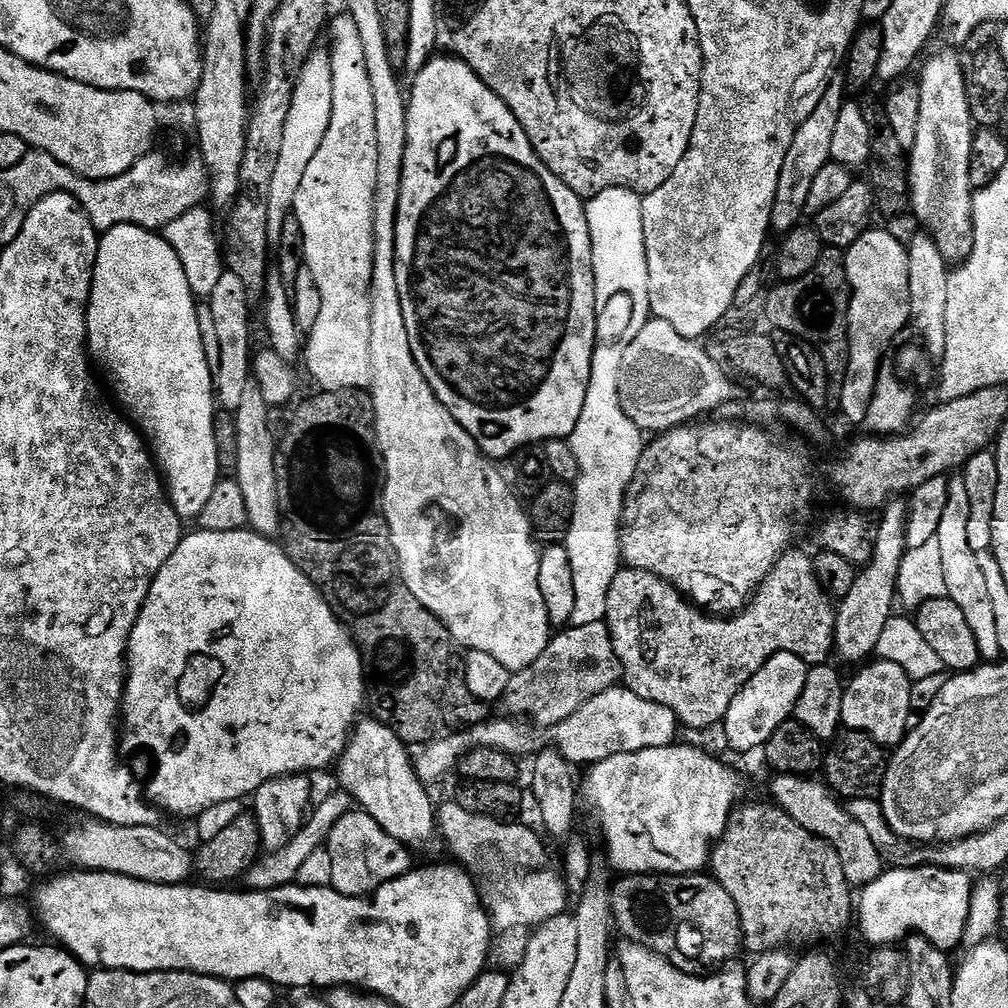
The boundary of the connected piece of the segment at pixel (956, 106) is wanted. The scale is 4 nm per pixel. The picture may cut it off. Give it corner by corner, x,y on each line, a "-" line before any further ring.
940,52
923,61
918,87
922,110
918,114
918,138
907,157
910,212
934,238
942,258
956,266
972,253
972,194
970,146
974,125
966,98
965,65
952,52

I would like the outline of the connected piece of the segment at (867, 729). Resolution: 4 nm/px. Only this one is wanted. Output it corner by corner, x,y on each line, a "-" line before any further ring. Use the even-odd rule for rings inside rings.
877,659
876,664
869,663
852,681
847,681
842,698
841,725
853,732
864,735
883,746
885,749
895,749
904,741
910,731
908,716
913,715
912,686
906,670
894,662
-
872,664
872,665
871,665

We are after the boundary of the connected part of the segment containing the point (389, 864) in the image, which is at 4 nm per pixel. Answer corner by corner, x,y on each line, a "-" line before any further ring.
352,810
341,819
332,830
326,843
326,851
332,863
332,883
330,887
338,894
353,898
368,898
383,884
405,876
413,867
408,857
409,849
400,844
370,814
363,810

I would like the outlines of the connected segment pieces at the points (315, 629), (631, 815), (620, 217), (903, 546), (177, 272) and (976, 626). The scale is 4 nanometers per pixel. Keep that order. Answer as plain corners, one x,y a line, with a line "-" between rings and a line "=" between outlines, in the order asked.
195,530
181,539
178,550
174,550
174,554
170,554
170,558
166,562
166,566
162,566
162,570
158,570
158,574
153,578
150,586
150,594
146,594
146,602
142,606
142,610
138,614
138,622
132,628
132,633
128,639
128,670
126,673
126,683
124,685
124,703
122,705
122,748
125,753
132,752
137,748
140,752
149,752
152,760
156,763
156,773
152,776
152,796
150,792
150,800
153,805
161,813
169,812
172,816
189,816
195,818
201,812
205,812
207,808
222,802
230,802
231,800
243,801
244,796
251,797
261,788
267,780
279,780
282,776
294,776
297,774
313,774
312,772
320,772
323,768
328,768
337,763
340,757
344,755
344,751
348,749
348,742
352,739
353,731
358,723
360,711
364,708
364,700
366,704
366,665
364,657
360,654
360,647
352,639
352,633
349,632
347,626
334,614
334,610
329,606
328,599
324,597
316,581
308,577
307,572
303,571
296,561
291,560
287,551
275,539
267,536
259,536
257,532
245,530
242,532
206,532
203,530
=
683,742
671,744
669,748
616,754
614,758
591,765
587,772
588,781
585,784
583,781
582,792
588,795
590,803
596,804
604,844
608,847
608,860
612,863
611,871
620,872
616,874
635,873
636,856
640,860
648,856
648,864
652,867
649,869
659,869
664,874
696,874
707,869
713,848
723,839
732,814
744,796
744,780
734,769
727,768
710,753
=
607,188
587,201
584,213
590,226
597,305
601,306
623,292
637,301
647,301
650,274
646,266
646,242
642,234
643,205
641,193
633,188
=
893,498
884,505
882,509
884,517
876,524
876,541
874,542
874,554
868,564
863,565
862,571
857,575
854,586
850,586
850,594
846,594
838,604
836,614
836,642
835,651
840,651
840,656
844,660
864,660
867,661
873,655
878,646
878,638
882,638
882,630
886,630
886,622
892,619
895,605
898,600
896,583
898,582
898,570
902,566
902,558
908,551
906,542
906,526
908,525
908,505
903,499
=
113,223
111,227
105,236
103,233
99,237
88,299
88,351
95,363
97,360
102,367
108,368
116,383
119,407
146,437
174,510
181,521
195,521
210,500
214,486
222,479
214,438
218,411
214,395
214,368
210,363
210,352
208,356
204,349
204,332
200,329
200,316
196,313
198,300
190,282
186,282
186,270
182,270
178,254
159,231
133,224
=
956,474
948,480
946,510
942,510
942,522
938,522
935,540
942,549
942,571
946,574
947,599
952,600
958,610
962,610
970,630
974,630
981,661
999,661
1002,655
989,584
986,583
982,566
978,566
977,552
970,546
970,493
966,491
963,475

